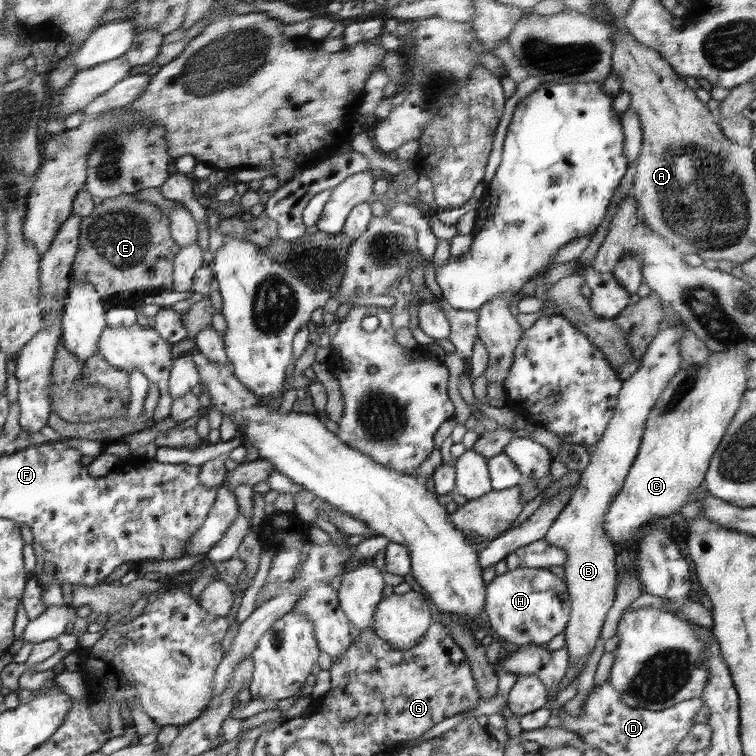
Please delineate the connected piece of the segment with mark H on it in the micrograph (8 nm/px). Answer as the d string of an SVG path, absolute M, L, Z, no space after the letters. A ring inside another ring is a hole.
M516 568L508 574L496 576L486 590L485 613L488 614L493 635L499 640L520 647L527 644L546 645L567 629L571 614L567 584L549 569Z

